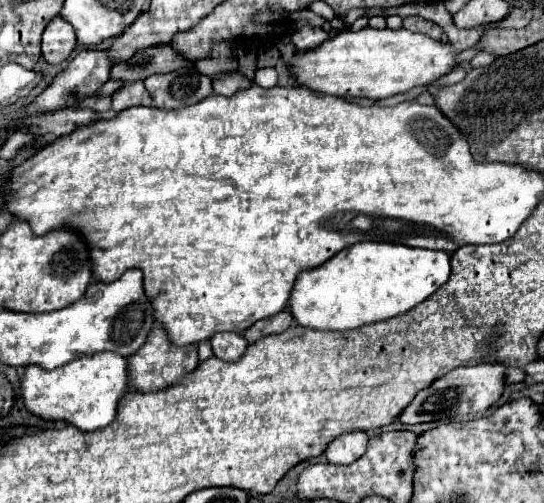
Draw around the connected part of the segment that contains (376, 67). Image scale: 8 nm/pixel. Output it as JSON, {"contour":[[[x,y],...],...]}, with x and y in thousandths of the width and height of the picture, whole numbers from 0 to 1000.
{"contour":[[[667,56],[660,64],[627,60],[616,76],[605,76],[594,91],[583,91],[583,99],[550,103],[531,131],[546,167],[579,183],[697,199],[752,183],[767,171],[785,171],[796,159],[825,147],[836,131],[844,131],[840,111],[844,107],[829,83],[796,80],[778,64],[756,64],[748,56]]]}

